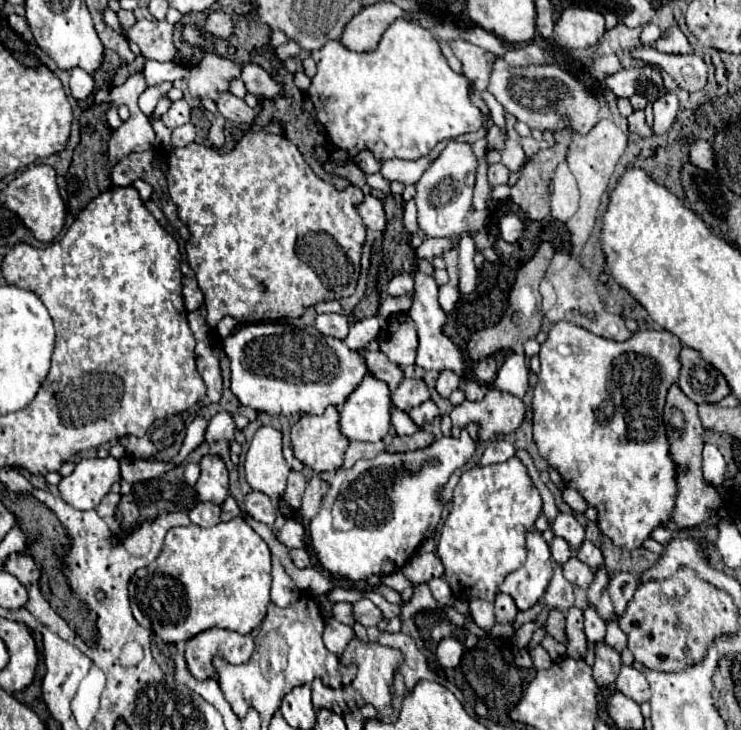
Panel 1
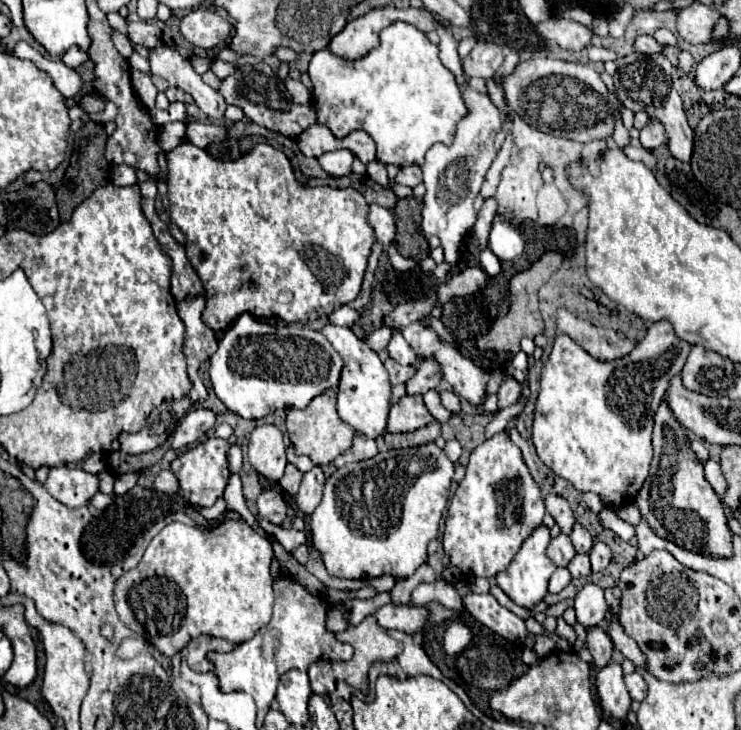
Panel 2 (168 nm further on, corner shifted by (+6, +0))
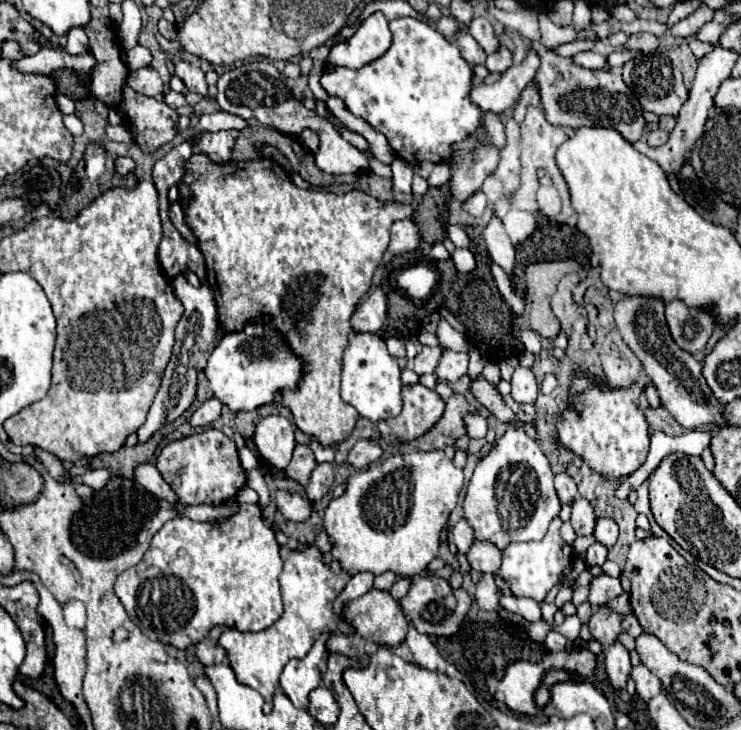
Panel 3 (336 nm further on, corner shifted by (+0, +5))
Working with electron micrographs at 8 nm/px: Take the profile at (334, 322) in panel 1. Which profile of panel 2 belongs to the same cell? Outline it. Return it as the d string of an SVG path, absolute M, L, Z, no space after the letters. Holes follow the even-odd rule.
M324 324L320 330L328 342L338 350L344 360L340 384L338 384L338 416L350 424L358 434L366 438L378 438L386 432L388 410L390 410L390 380L378 354L372 352L364 340L360 340L350 328Z

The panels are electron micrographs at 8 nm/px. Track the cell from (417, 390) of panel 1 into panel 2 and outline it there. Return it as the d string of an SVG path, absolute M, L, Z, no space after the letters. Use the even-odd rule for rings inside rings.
M422 360L420 368L416 370L414 378L406 382L406 394L416 396L416 394L426 394L428 390L436 388L442 380L440 366L434 360Z

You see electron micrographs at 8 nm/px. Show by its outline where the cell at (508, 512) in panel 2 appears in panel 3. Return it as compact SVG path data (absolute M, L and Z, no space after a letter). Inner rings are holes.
M484 377L472 381L472 393L496 419L508 423L508 431L478 463L468 483L464 517L474 529L474 539L492 541L498 549L504 549L512 541L538 541L548 531L550 521L560 513L560 499L552 483L554 473L550 471L550 463L540 445L514 427L512 409L504 405L502 395Z

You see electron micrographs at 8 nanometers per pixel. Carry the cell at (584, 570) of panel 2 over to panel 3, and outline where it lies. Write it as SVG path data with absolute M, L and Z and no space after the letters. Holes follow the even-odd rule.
M598 541L594 543L594 545L590 545L588 547L588 551L586 551L586 563L588 565L604 565L604 561L606 561L606 555L608 555L608 547L606 545L600 545Z

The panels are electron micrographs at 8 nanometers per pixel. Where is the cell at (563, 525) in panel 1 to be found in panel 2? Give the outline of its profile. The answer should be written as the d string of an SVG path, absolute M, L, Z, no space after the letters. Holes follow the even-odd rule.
M548 494L544 498L544 504L546 504L546 512L556 520L562 534L570 534L570 530L574 528L574 514L570 510L570 504L554 494Z

